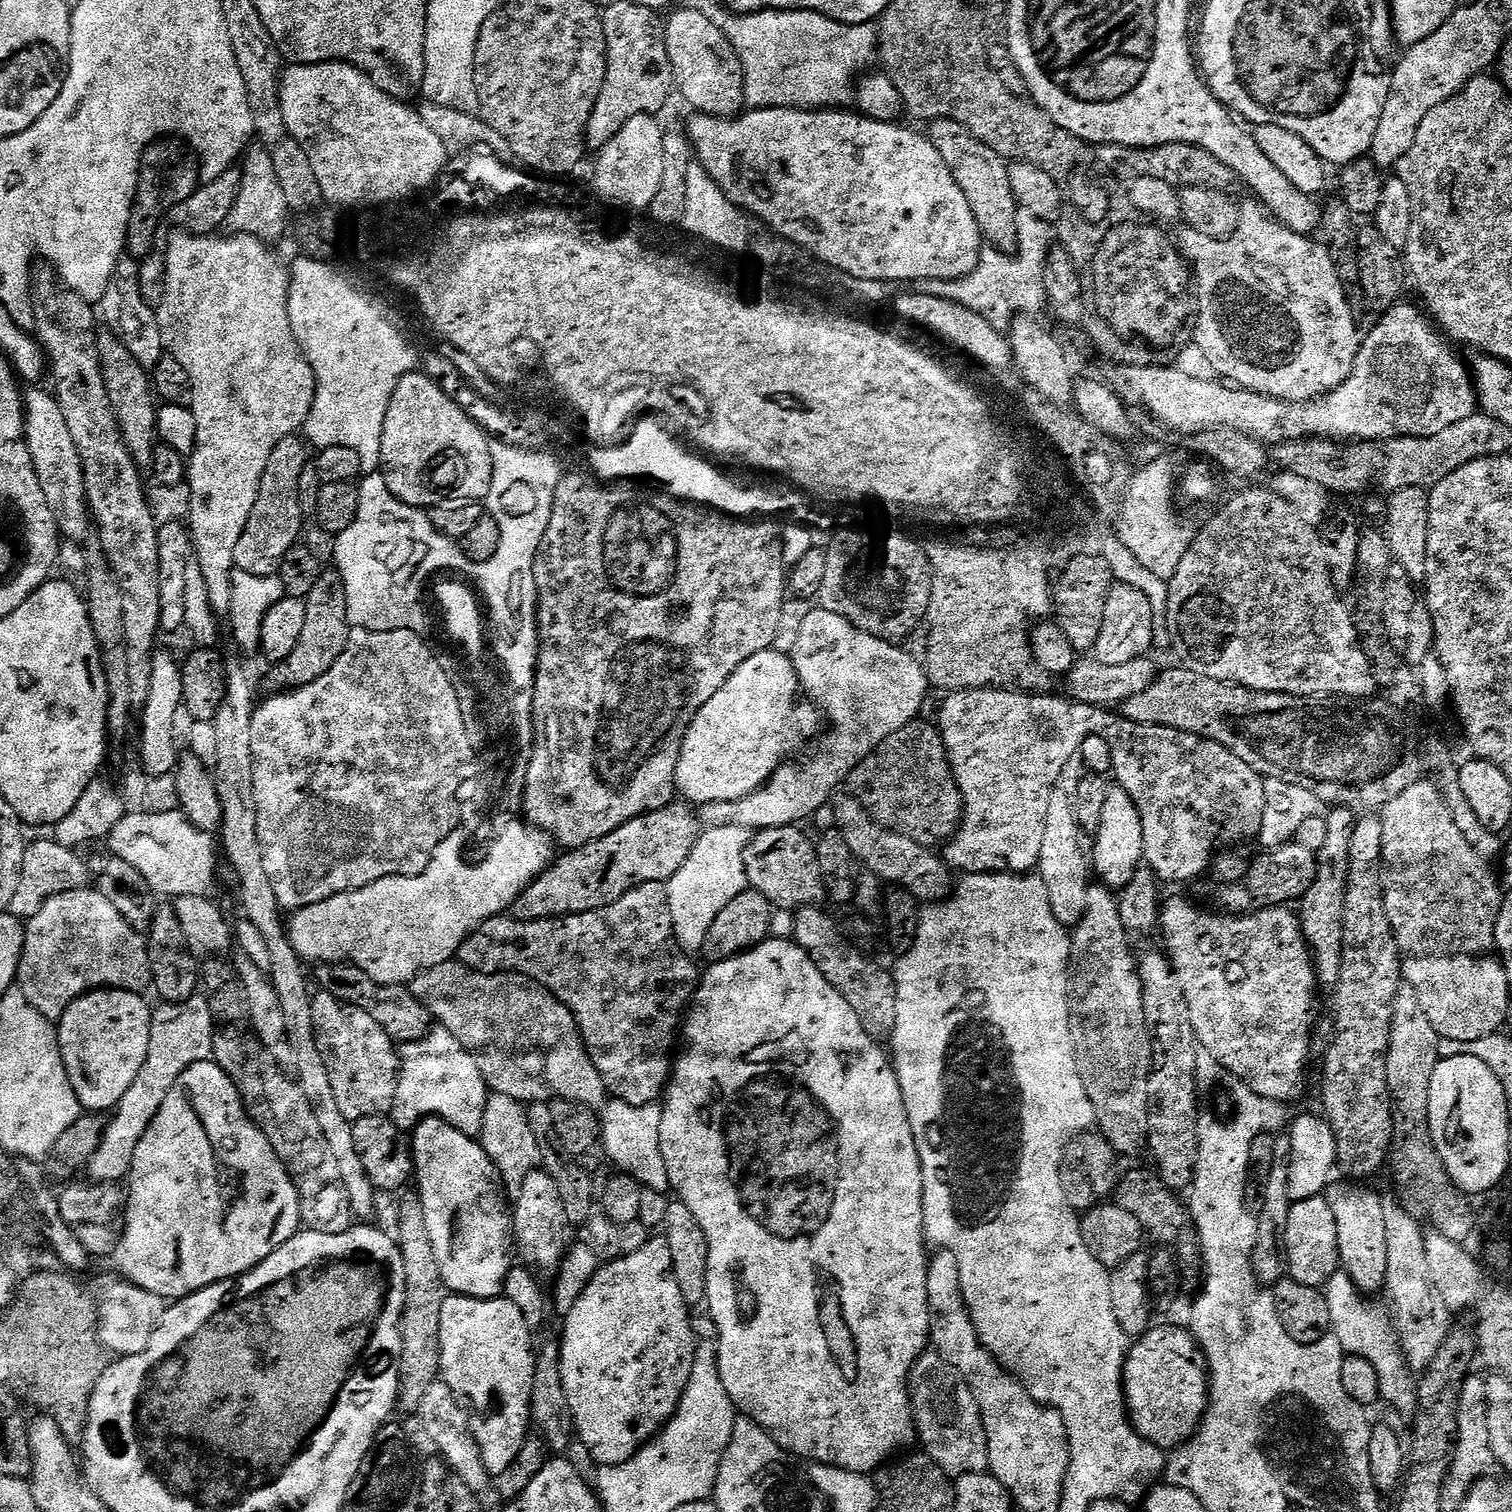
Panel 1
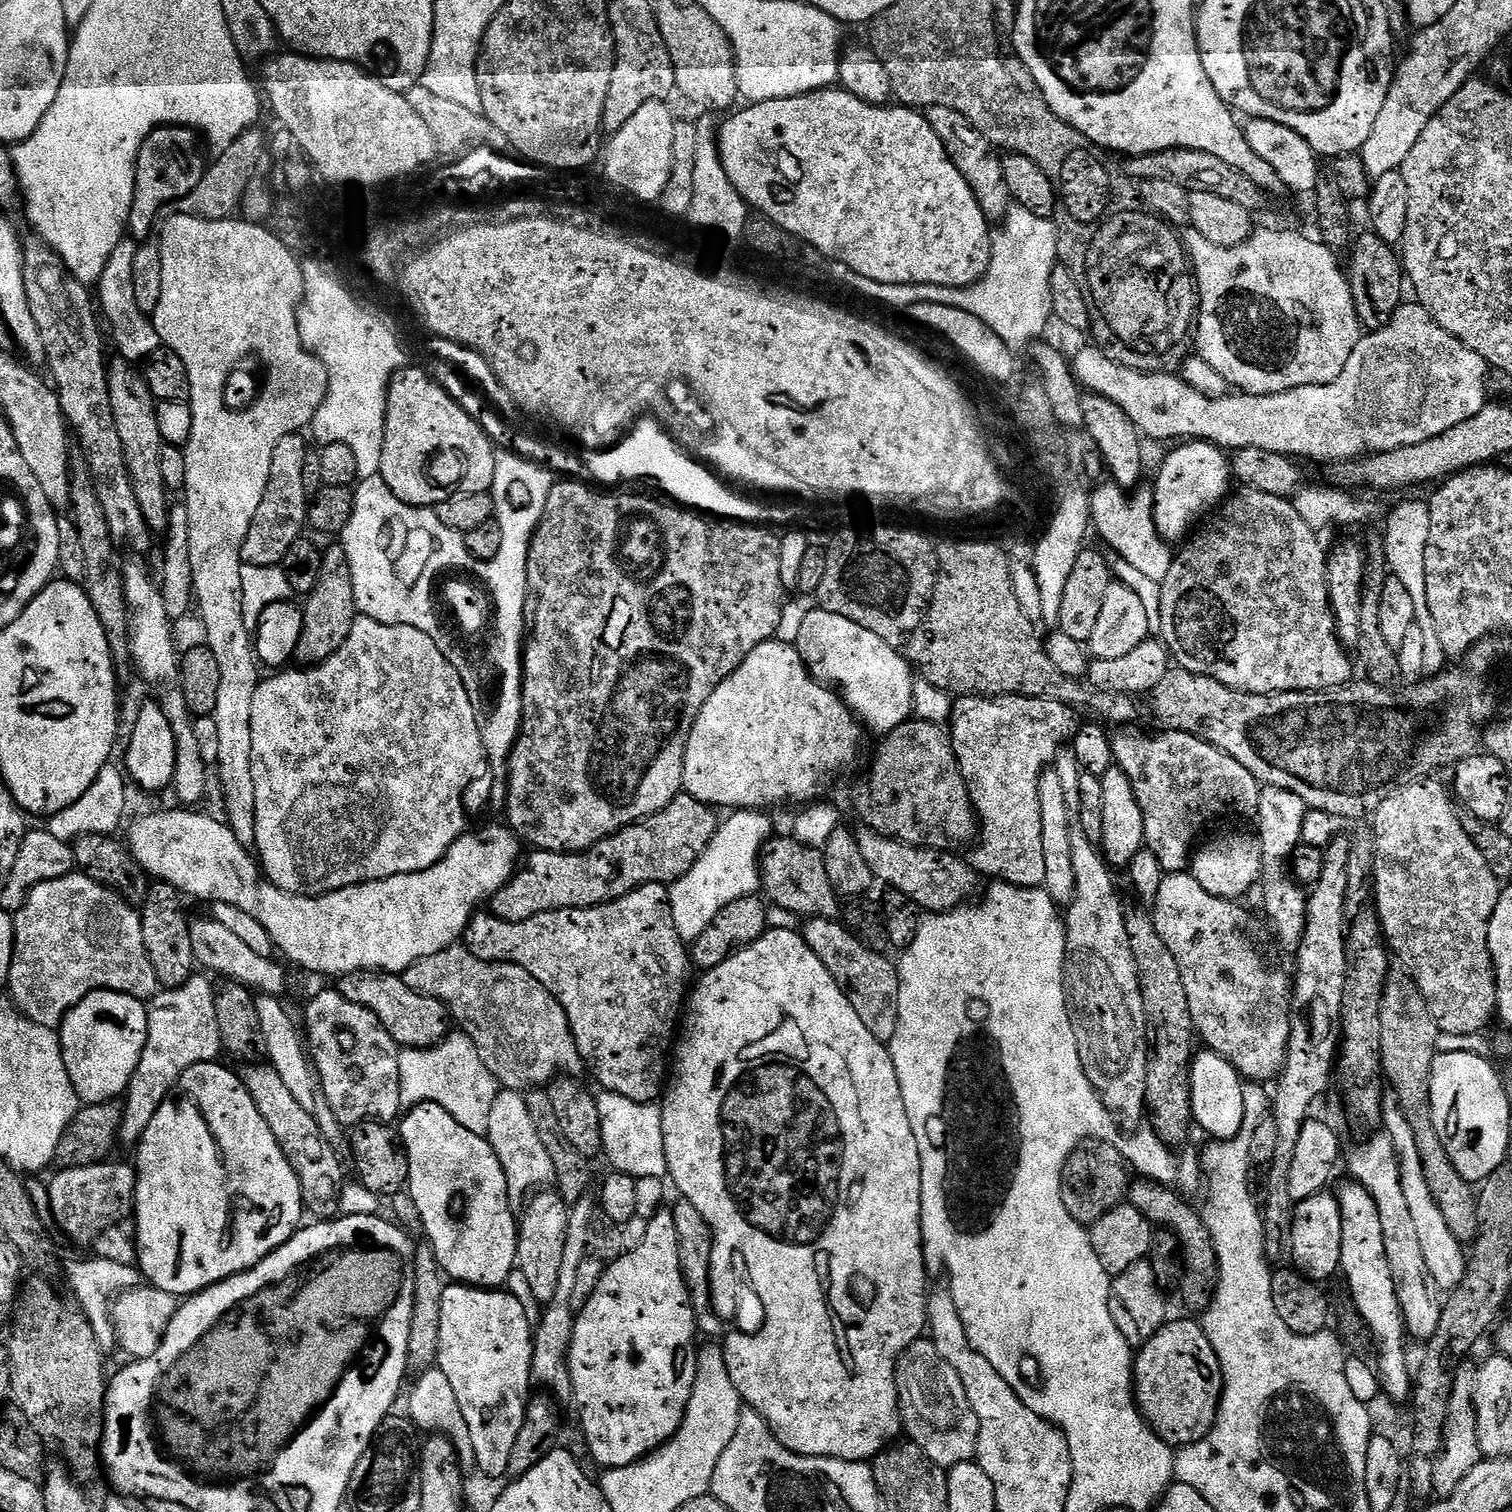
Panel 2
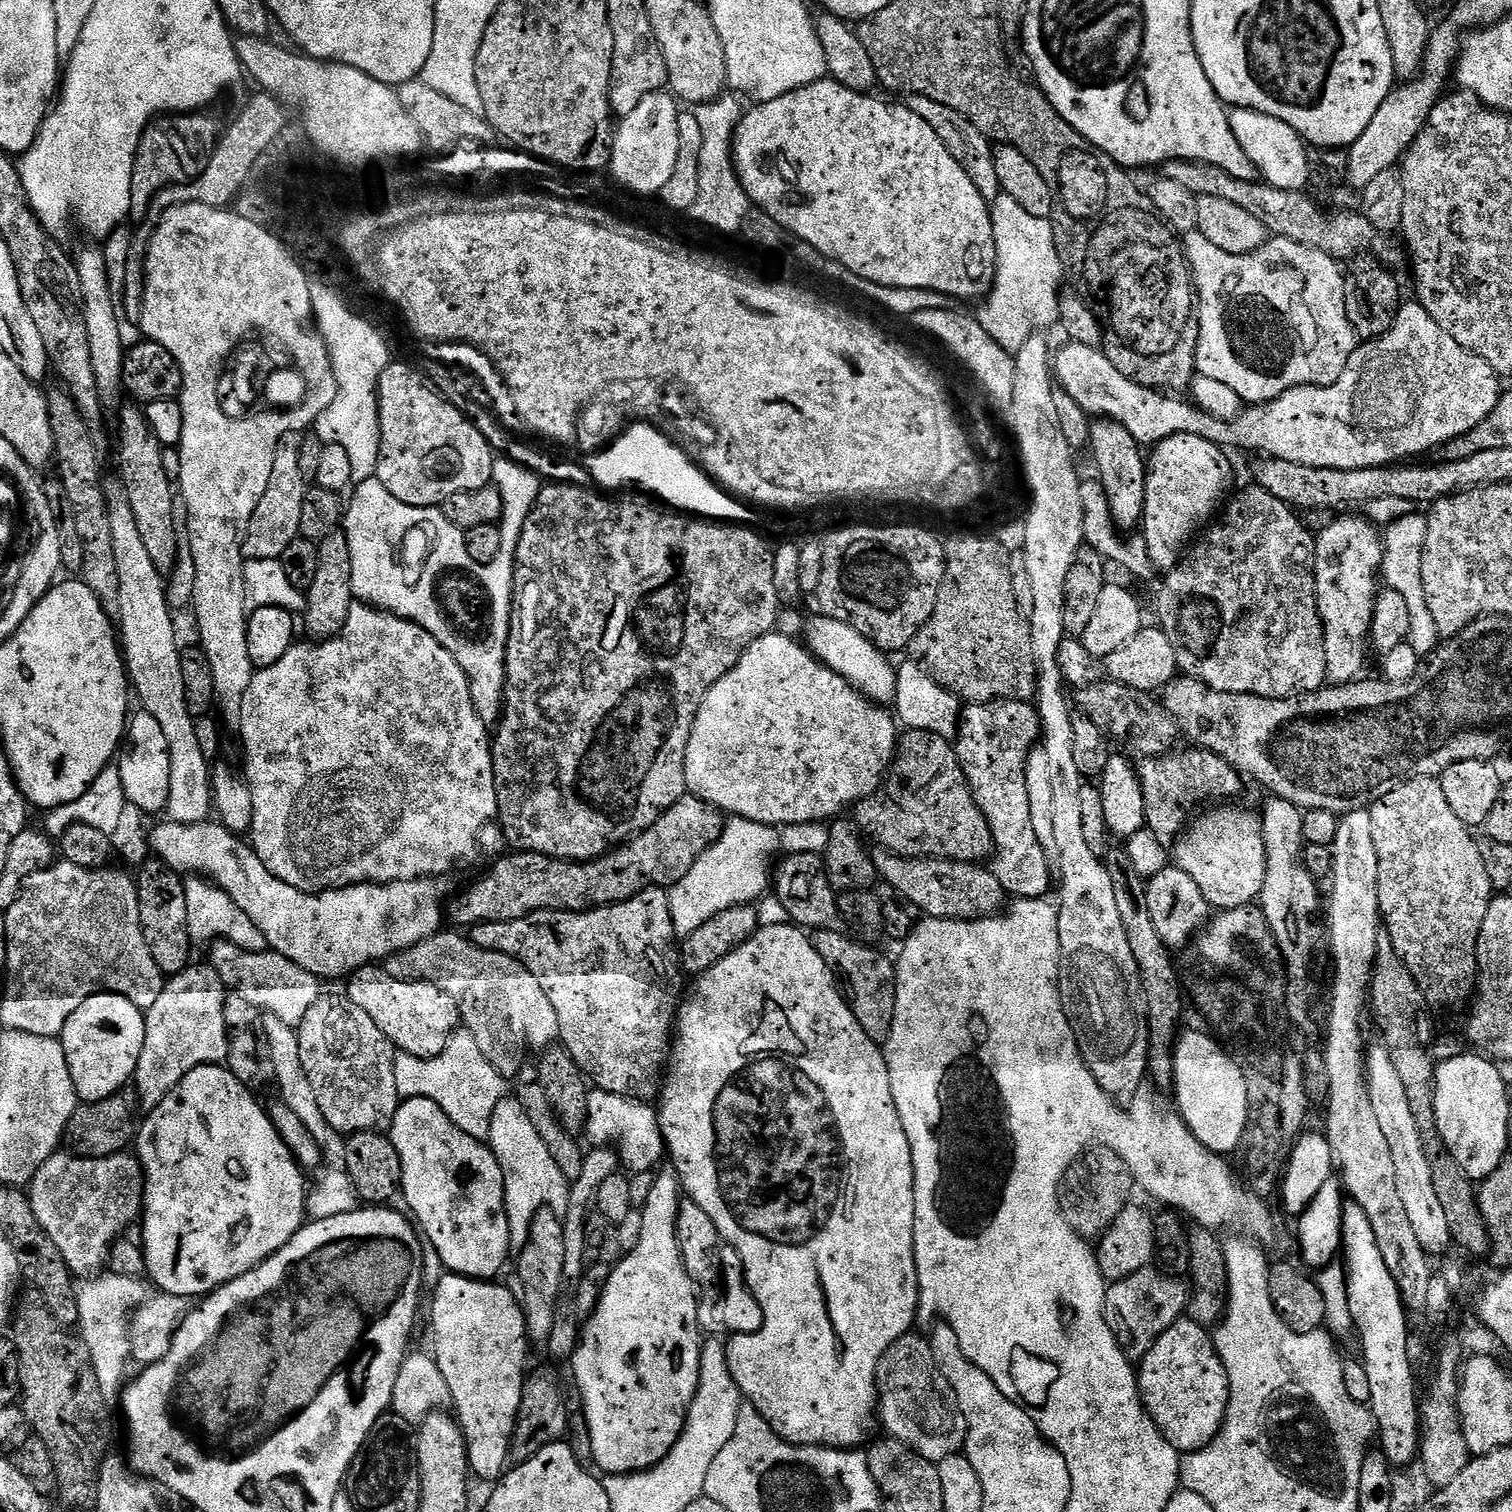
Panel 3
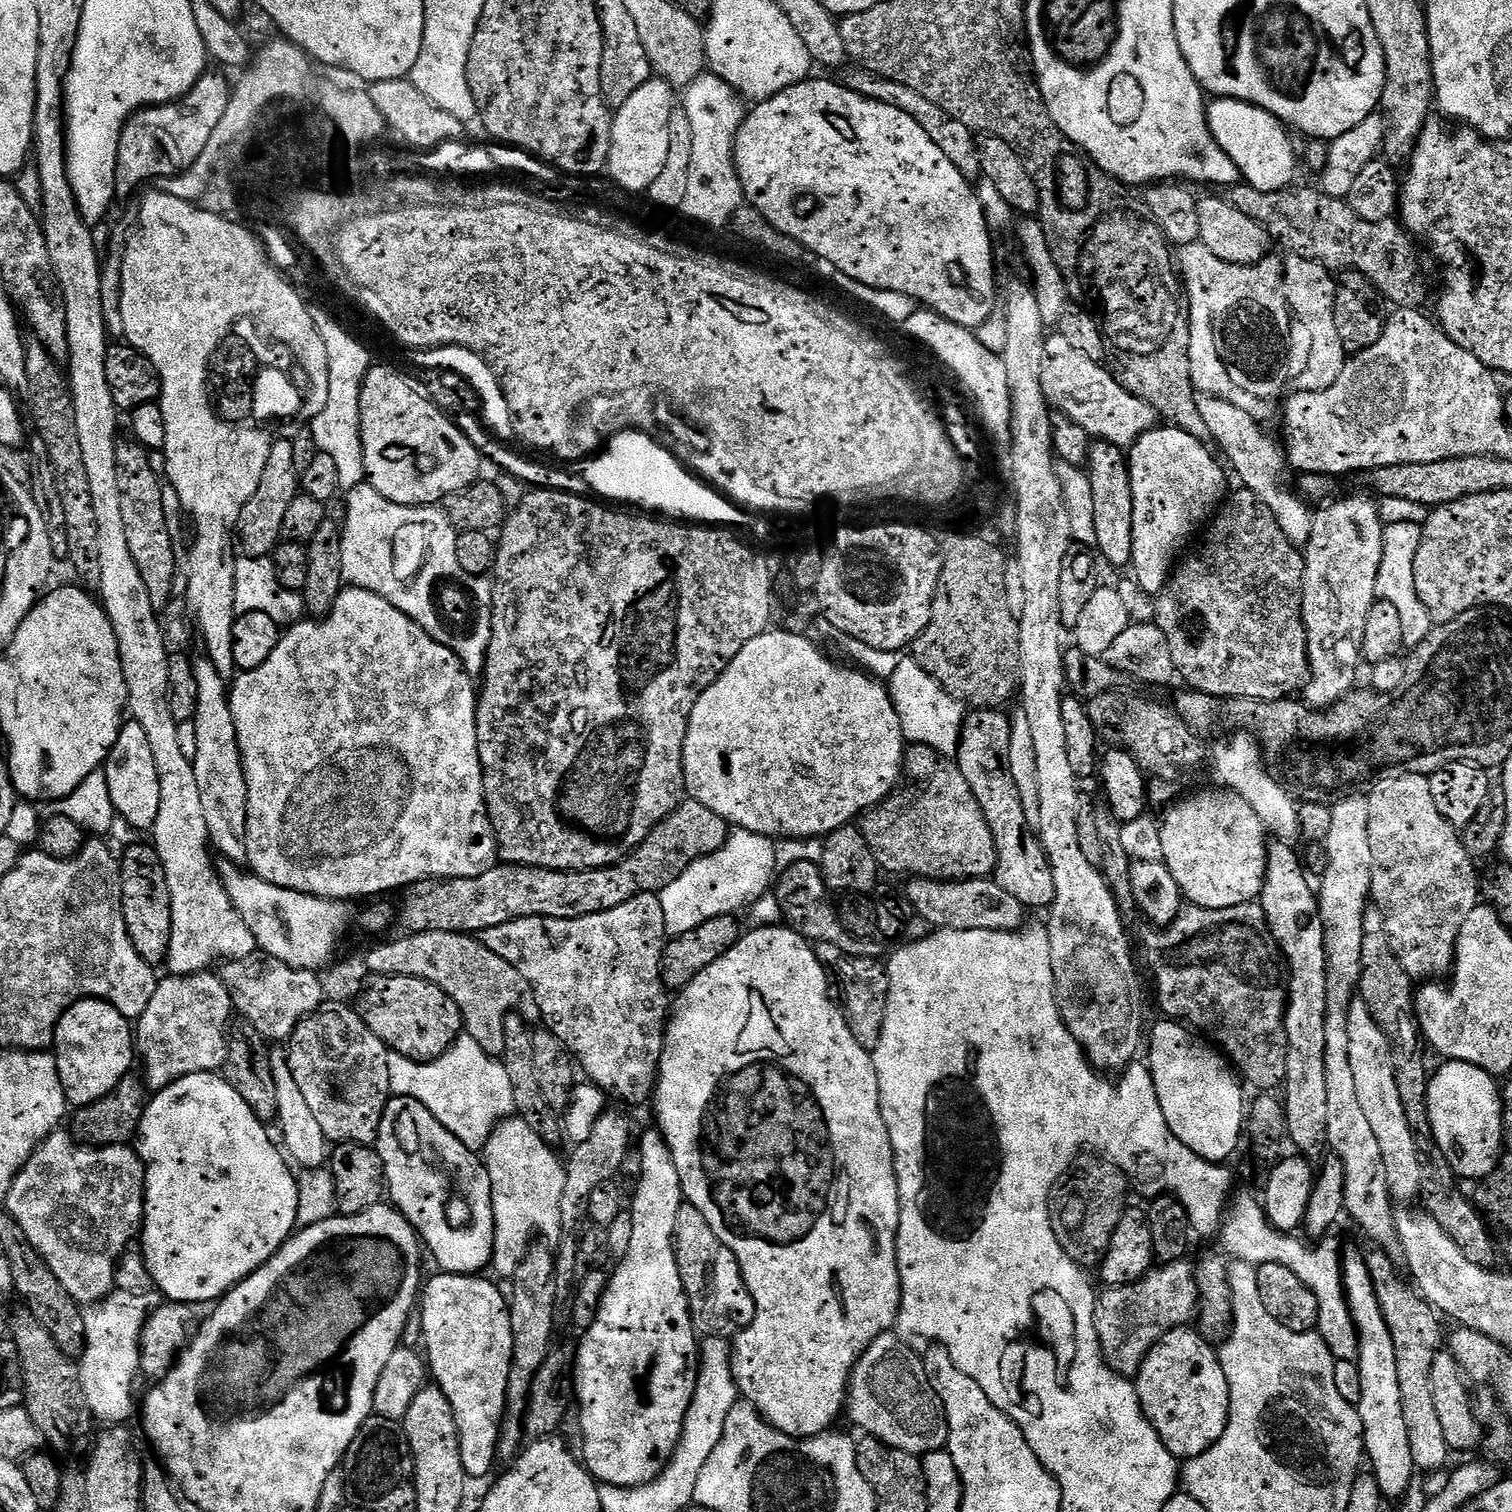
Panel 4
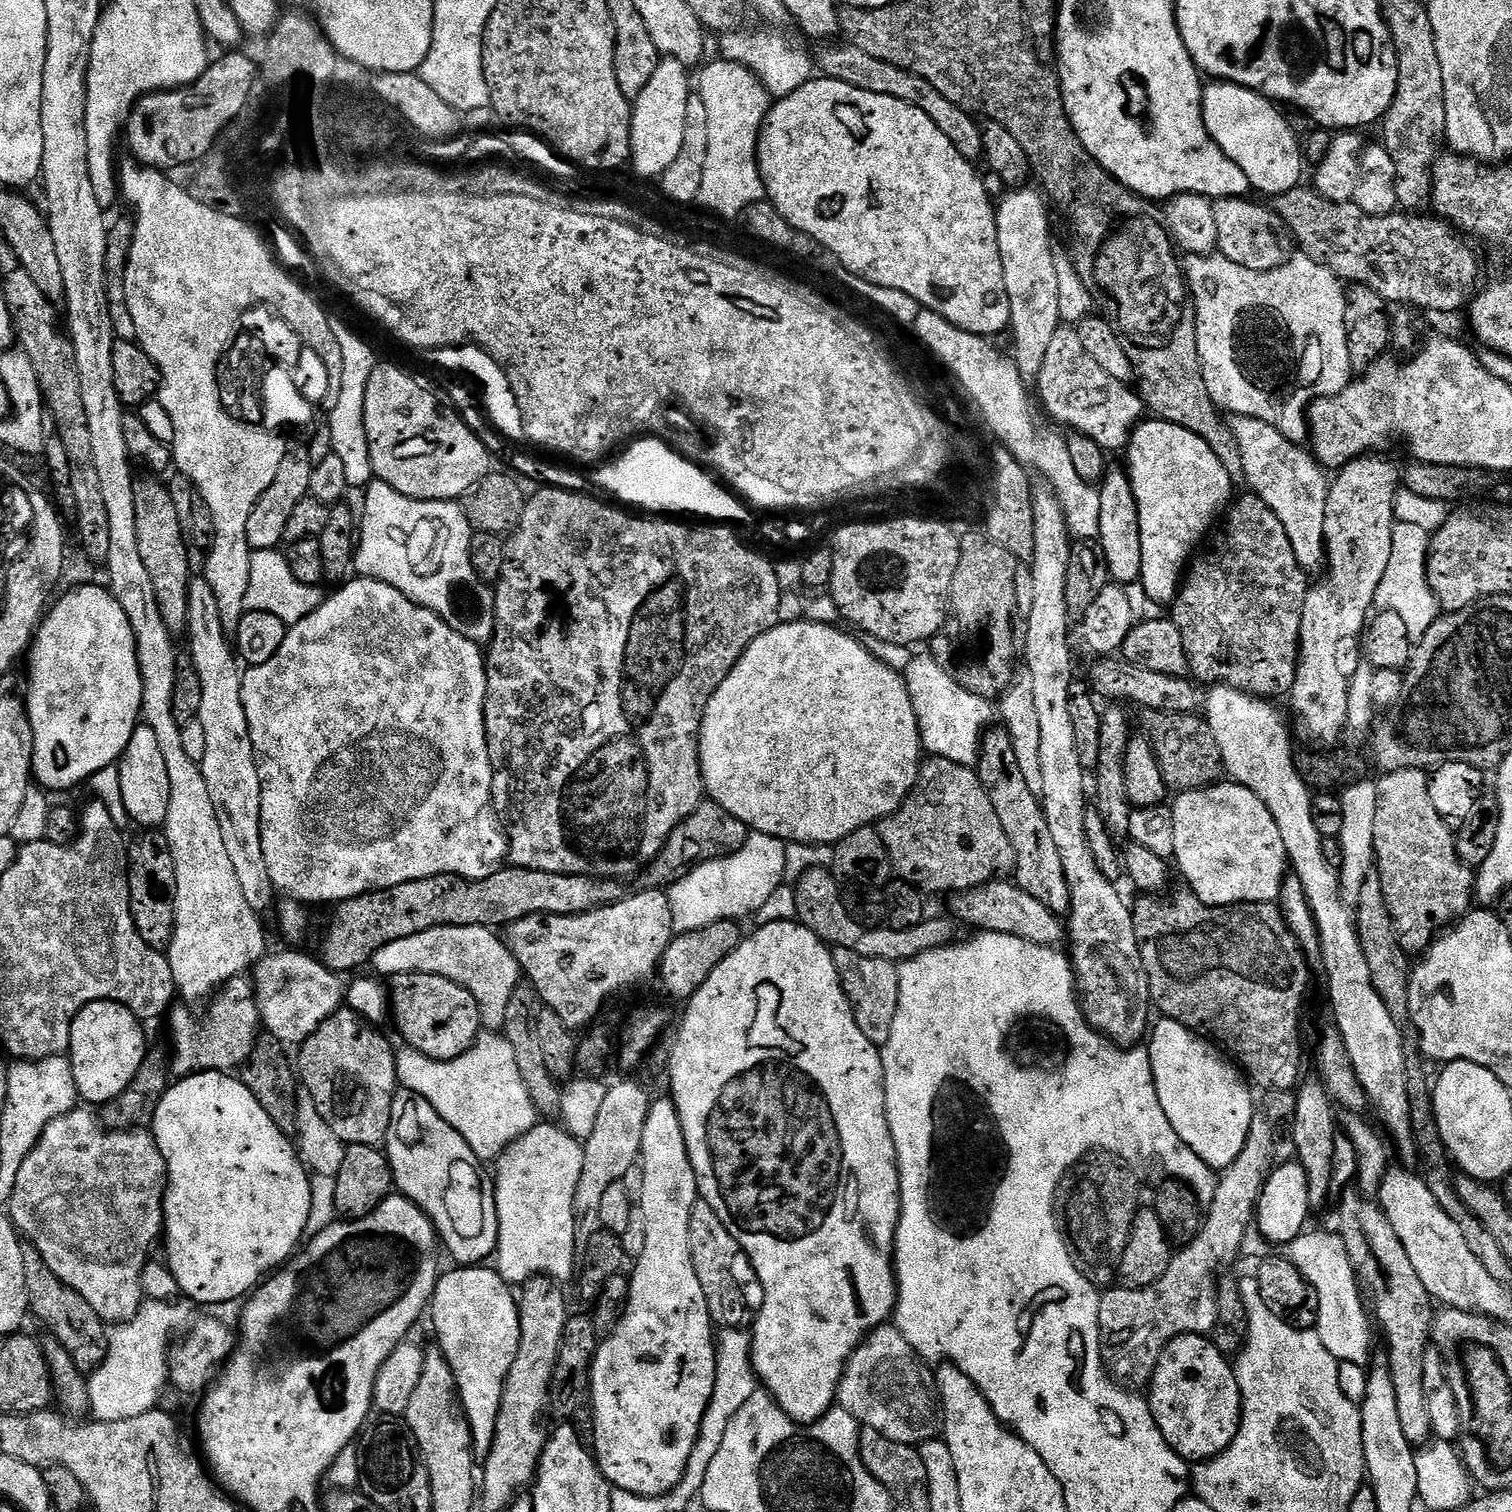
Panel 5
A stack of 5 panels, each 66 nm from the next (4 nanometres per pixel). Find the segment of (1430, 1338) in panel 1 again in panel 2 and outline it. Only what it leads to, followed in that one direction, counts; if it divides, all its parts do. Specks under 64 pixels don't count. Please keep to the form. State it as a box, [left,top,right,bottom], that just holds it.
[1348,1134,1441,1342]

